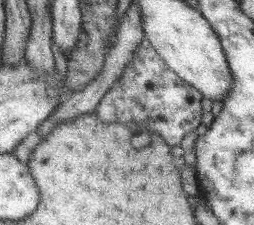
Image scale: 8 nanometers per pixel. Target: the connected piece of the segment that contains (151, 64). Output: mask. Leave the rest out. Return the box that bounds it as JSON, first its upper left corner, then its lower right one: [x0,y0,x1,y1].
[93,41,202,148]

